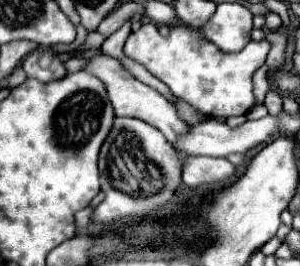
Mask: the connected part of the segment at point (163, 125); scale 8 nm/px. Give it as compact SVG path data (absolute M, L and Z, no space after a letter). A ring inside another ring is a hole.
M99 55L99 57L93 57L91 63L85 67L91 75L99 77L105 87L109 87L109 99L115 107L115 115L117 117L139 117L151 125L155 125L165 137L169 143L175 143L179 137L187 135L191 131L191 125L185 123L179 115L177 115L177 109L171 101L167 101L159 91L147 87L145 83L137 81L129 71L125 71L121 67L121 63L115 59L115 57L109 57L109 55Z

